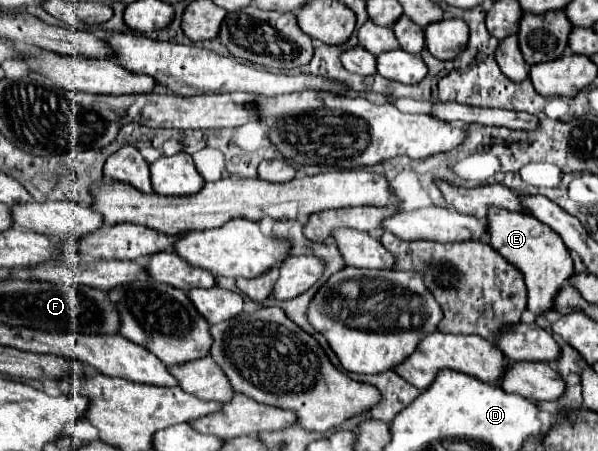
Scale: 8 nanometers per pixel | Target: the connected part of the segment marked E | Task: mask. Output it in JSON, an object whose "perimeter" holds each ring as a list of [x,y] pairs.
{"perimeter":[[[490,209],[488,227],[490,245],[524,273],[528,287],[528,311],[532,311],[536,317],[550,313],[550,309],[554,309],[554,297],[558,295],[560,287],[574,275],[574,265],[562,239],[558,239],[558,235],[544,227],[544,223],[540,223],[536,217],[518,215],[512,211]]]}

